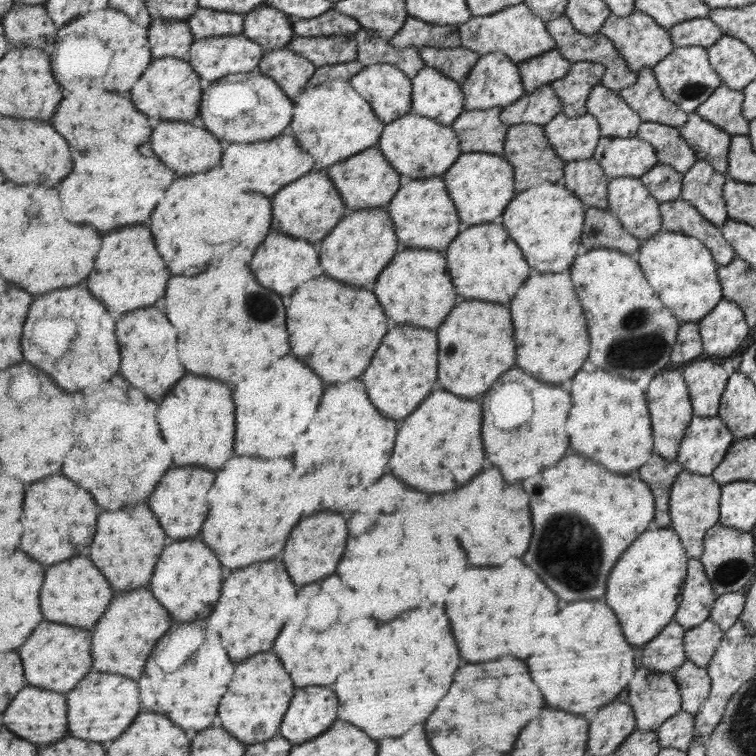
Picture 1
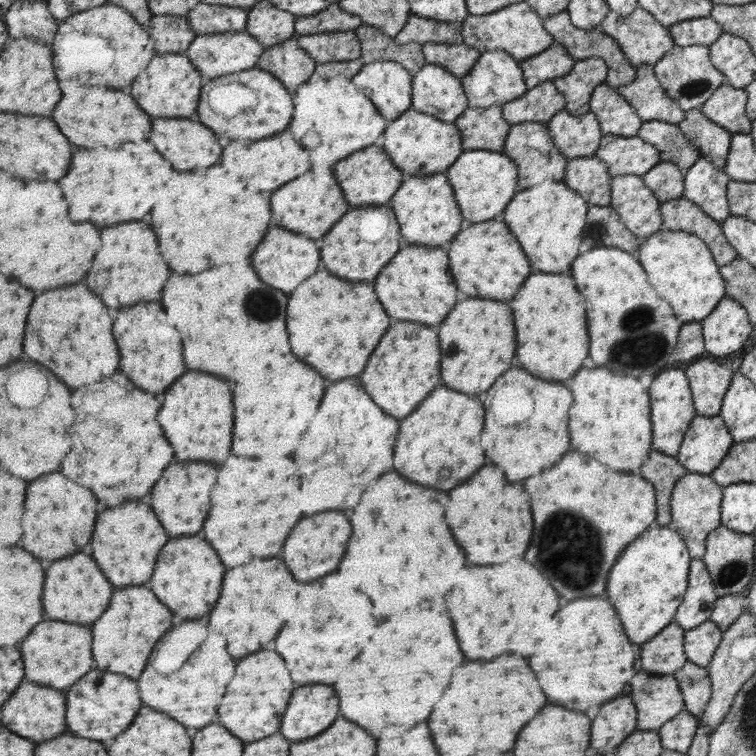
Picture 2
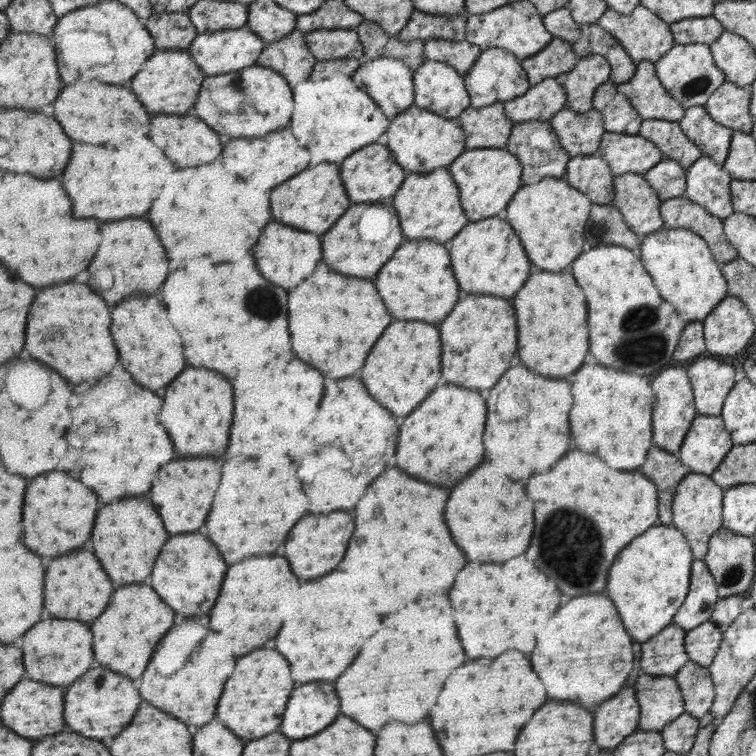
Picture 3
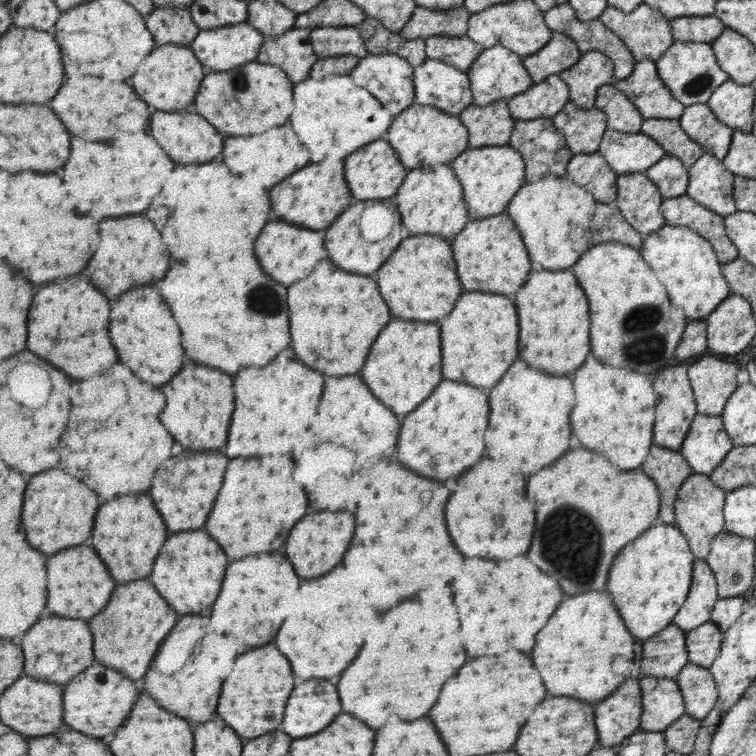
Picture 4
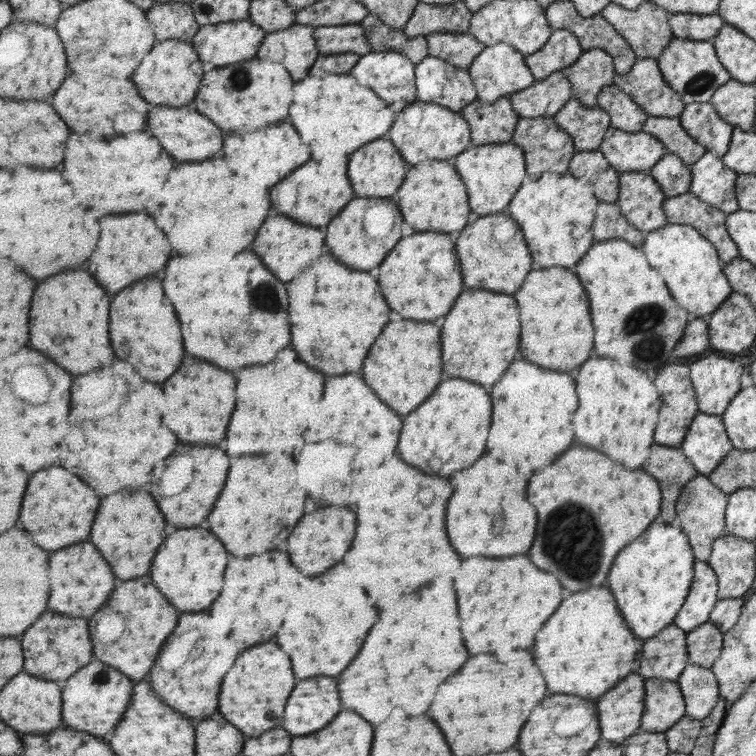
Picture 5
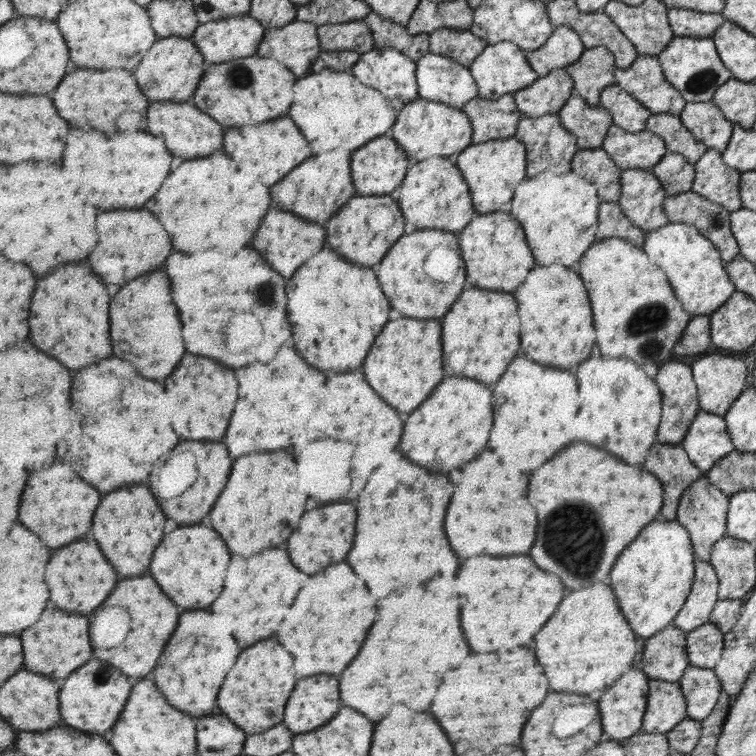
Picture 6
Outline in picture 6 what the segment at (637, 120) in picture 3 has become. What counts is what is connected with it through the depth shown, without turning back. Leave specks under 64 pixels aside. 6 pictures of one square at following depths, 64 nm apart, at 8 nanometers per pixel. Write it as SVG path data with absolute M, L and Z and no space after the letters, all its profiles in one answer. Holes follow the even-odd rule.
M609 85L600 96L600 105L611 111L614 124L633 133L643 131L651 111L619 85Z

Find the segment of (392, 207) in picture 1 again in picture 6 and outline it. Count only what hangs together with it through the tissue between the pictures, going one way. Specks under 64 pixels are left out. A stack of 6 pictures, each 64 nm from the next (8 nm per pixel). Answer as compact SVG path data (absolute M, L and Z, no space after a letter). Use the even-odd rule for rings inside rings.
M437 156L424 161L413 159L404 184L392 194L392 197L400 202L406 220L417 230L435 228L452 230L455 233L463 230L475 214L471 189L454 158Z

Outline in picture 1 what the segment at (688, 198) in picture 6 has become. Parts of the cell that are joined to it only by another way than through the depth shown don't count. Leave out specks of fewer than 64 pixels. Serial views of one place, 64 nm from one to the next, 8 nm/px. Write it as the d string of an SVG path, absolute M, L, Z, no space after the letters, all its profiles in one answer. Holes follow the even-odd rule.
M677 198L675 201L660 203L659 211L662 230L697 238L718 265L727 264L736 256L719 229L705 220L685 199Z

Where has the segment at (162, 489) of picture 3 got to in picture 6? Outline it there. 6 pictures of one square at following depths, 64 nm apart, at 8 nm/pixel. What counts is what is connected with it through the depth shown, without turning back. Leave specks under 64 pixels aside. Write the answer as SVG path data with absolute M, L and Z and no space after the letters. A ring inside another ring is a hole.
M181 442L173 452L183 452L183 450L193 450L199 458L199 478L197 482L179 498L173 498L173 500L159 500L165 514L169 514L169 518L173 518L175 522L179 524L197 524L201 522L215 506L215 502L219 500L221 492L225 490L227 482L229 482L229 474L231 474L231 466L233 466L233 460L229 456L229 450L227 446L223 444L215 444L215 442L209 442L209 444L203 444L203 442Z

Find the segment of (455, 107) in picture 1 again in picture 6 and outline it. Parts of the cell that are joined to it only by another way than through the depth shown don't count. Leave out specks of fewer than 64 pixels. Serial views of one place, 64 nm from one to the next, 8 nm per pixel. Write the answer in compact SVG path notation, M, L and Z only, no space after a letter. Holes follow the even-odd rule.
M429 51L416 63L421 98L462 109L480 96L472 70L456 59Z

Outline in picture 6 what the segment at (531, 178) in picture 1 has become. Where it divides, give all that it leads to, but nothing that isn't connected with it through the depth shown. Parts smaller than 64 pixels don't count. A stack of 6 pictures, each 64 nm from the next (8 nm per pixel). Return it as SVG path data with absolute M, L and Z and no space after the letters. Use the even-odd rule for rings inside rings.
M558 113L548 114L539 118L523 116L519 121L516 137L528 146L528 176L535 177L546 170L565 174L572 171L572 160L580 149L576 134L567 130L560 121Z

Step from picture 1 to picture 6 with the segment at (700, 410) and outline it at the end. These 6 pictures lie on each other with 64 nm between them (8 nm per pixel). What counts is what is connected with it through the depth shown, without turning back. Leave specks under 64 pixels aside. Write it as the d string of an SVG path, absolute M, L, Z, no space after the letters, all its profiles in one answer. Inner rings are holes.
M703 356L690 365L699 408L721 417L745 389L747 367L732 357Z

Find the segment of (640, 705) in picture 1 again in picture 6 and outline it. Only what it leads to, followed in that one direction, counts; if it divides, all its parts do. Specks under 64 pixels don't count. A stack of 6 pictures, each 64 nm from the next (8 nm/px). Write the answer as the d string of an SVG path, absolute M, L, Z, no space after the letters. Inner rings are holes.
M648 679L647 708L640 730L667 734L687 716L687 703L679 683Z

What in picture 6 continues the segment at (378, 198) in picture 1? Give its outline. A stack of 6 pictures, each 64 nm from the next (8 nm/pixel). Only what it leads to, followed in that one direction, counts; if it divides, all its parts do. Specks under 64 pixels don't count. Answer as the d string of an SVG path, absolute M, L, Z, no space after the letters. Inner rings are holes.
M391 135L373 139L373 142L369 142L369 146L363 146L353 154L353 180L357 186L357 194L364 197L392 195L404 184L410 165L407 150L404 150Z

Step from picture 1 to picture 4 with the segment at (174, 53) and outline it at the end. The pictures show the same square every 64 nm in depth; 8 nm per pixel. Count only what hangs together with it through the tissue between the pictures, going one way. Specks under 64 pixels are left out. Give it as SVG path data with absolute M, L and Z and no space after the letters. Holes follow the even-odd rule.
M190 7L186 8L156 8L146 18L149 30L152 31L156 38L157 46L164 44L179 44L183 46L190 46L200 33L200 27L193 20L192 11Z

